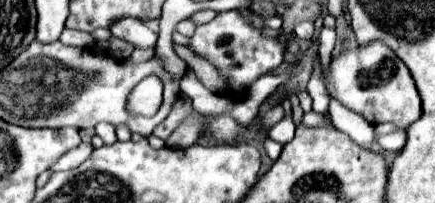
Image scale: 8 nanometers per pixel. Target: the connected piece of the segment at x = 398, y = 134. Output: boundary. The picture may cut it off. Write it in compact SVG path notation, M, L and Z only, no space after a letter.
M396 130L396 132L392 132L392 134L376 136L376 142L378 142L384 150L400 152L400 150L402 150L402 146L406 144L406 132L404 132L404 130Z

